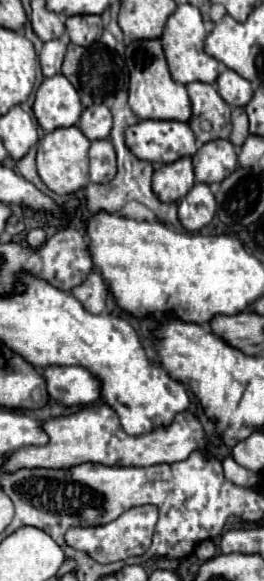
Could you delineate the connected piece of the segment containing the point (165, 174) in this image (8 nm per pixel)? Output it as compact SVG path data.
M182 157L174 163L162 165L152 175L152 191L164 203L174 203L186 197L194 185L194 169L190 157Z

